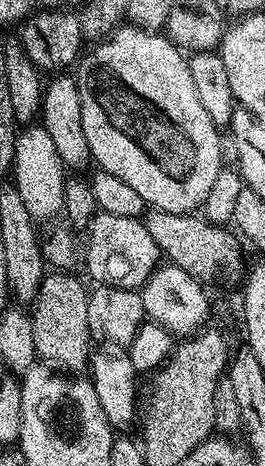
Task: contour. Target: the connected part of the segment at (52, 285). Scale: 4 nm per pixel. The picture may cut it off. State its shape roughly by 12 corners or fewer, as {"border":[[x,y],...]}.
{"border":[[46,273],[31,317],[38,359],[77,376],[91,361],[89,290]]}

